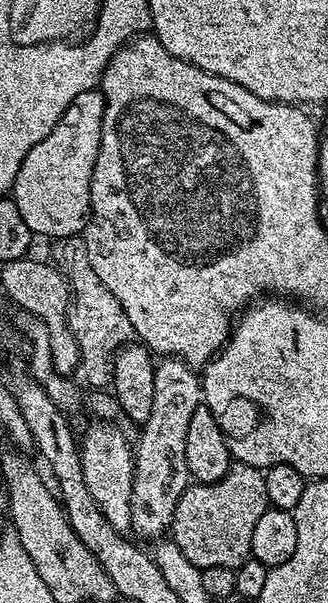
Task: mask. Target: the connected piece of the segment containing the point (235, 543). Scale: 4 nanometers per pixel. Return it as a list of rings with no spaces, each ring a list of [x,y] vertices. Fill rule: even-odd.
[[[234,462],[224,478],[211,484],[191,483],[180,494],[168,532],[192,566],[200,569],[228,566],[237,570],[245,560],[251,559],[252,533],[260,514],[268,507],[271,502],[263,469]]]

